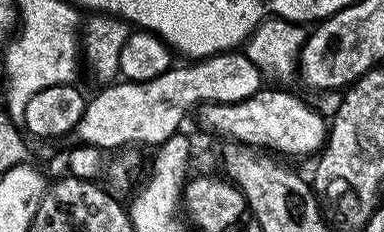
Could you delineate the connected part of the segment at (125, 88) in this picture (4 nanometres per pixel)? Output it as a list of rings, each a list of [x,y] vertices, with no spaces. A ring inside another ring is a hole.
[[[237,49],[235,51],[220,51],[217,55],[211,55],[205,59],[197,59],[195,61],[185,62],[185,67],[179,67],[179,65],[173,65],[168,68],[166,73],[162,73],[158,77],[154,77],[150,81],[142,81],[141,83],[129,83],[127,81],[113,81],[107,85],[101,86],[99,88],[100,92],[96,96],[89,98],[84,105],[84,112],[82,113],[82,121],[78,121],[74,132],[74,139],[77,144],[83,145],[85,147],[98,147],[101,149],[107,149],[107,147],[112,147],[111,149],[124,149],[129,145],[140,145],[136,143],[152,143],[151,145],[159,145],[164,143],[172,135],[177,134],[181,130],[180,127],[184,123],[184,118],[188,114],[195,112],[197,107],[201,103],[233,103],[234,101],[246,101],[246,97],[254,97],[254,93],[258,93],[262,89],[262,76],[258,65],[254,65],[254,61],[250,61],[250,57],[245,55],[243,50]]]

